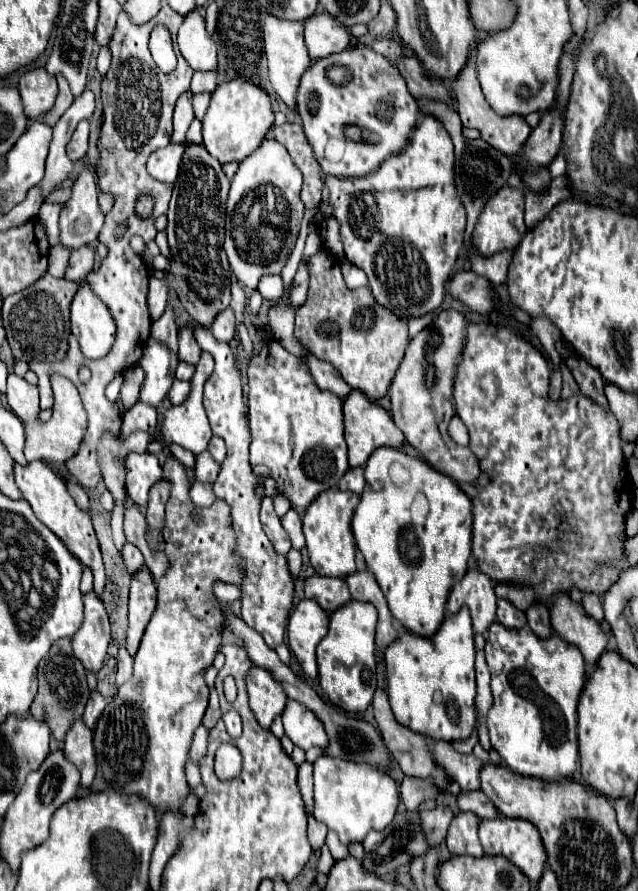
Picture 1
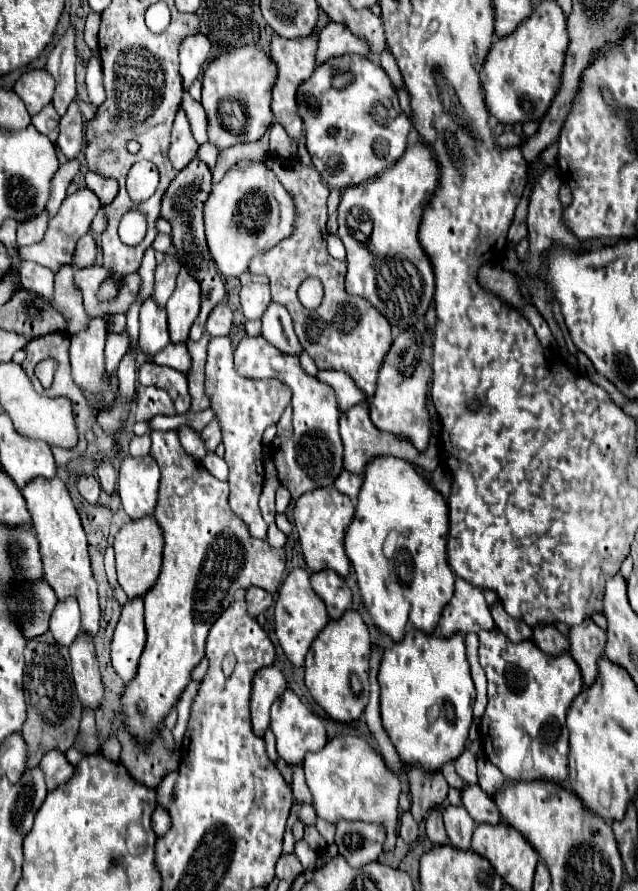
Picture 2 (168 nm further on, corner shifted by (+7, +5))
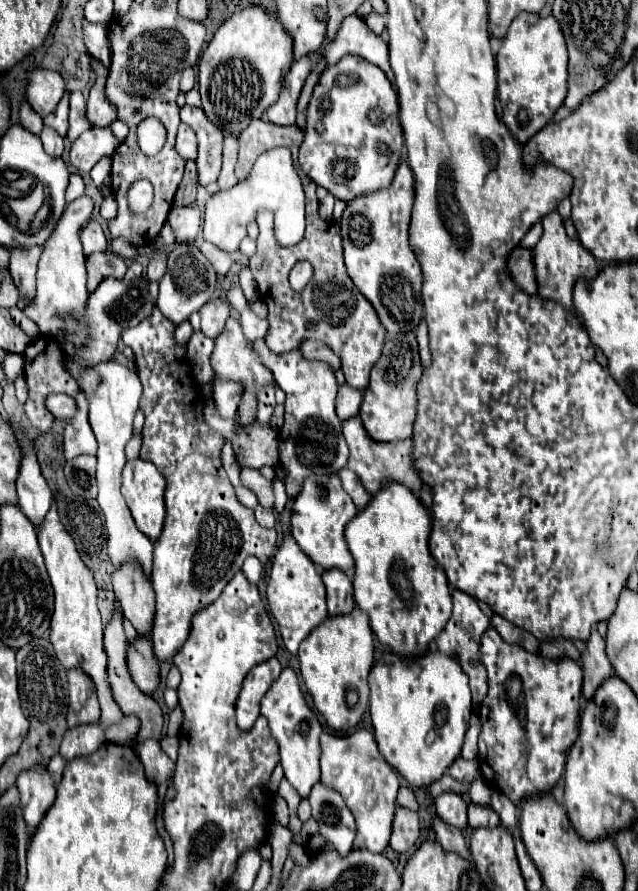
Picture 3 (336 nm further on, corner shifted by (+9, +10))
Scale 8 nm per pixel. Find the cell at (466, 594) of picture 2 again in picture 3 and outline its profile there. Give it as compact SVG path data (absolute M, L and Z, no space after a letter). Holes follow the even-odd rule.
M455 589L453 591L453 615L451 615L449 623L445 625L445 629L437 635L437 649L447 655L455 653L459 657L463 671L469 675L473 703L481 703L487 693L487 675L485 675L485 669L479 659L479 637L487 631L487 627L489 627L489 617L479 609L477 601L473 597L469 597L467 593L461 593L459 589Z

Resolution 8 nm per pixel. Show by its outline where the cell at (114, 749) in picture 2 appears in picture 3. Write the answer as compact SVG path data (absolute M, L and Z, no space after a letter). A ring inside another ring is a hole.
M55 499L51 503L49 513L37 527L37 535L39 535L41 553L45 557L47 573L49 573L53 591L55 591L55 613L51 619L49 641L53 643L59 661L63 661L63 665L67 669L81 667L95 681L99 703L101 703L99 725L103 729L107 729L107 727L119 723L123 719L123 713L117 707L117 703L113 701L109 681L107 681L107 657L103 651L103 625L101 625L101 615L97 609L97 585L95 585L93 571L83 563L73 535L61 523Z

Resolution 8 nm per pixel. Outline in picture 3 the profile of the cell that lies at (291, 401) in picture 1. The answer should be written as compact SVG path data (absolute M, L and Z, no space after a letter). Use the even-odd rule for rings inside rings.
M263 339L251 343L265 367L275 373L277 385L285 391L285 423L279 429L279 463L285 469L285 489L293 499L299 493L305 475L333 475L347 465L347 445L341 433L341 421L335 413L337 381L327 363L307 361L299 353L271 353Z

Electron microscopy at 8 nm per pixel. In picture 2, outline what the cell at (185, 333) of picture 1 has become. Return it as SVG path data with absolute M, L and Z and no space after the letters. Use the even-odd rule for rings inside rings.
M181 268L175 292L167 302L167 326L173 344L189 338L189 330L199 314L199 306L201 306L201 286L185 268Z

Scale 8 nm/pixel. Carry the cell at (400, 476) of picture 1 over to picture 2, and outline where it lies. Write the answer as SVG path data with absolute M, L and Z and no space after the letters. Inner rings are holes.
M379 456L367 464L357 512L345 532L345 554L355 568L359 594L371 622L393 642L399 642L407 630L433 634L437 628L455 582L447 564L447 534L447 502L409 462ZM391 532L397 532L397 550L387 558L383 544Z

